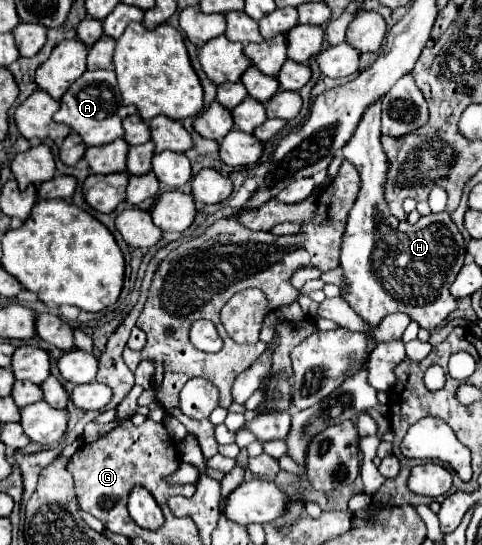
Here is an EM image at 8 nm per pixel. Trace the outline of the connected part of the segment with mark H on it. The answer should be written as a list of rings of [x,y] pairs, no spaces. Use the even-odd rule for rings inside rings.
[[[380,105],[366,109],[366,117],[362,117],[354,137],[348,141],[346,149],[342,149],[342,157],[350,161],[362,177],[362,189],[350,211],[346,233],[342,237],[340,267],[346,277],[344,299],[368,323],[378,323],[382,317],[398,311],[406,313],[422,329],[434,331],[452,311],[458,309],[458,301],[448,289],[464,265],[466,249],[462,233],[446,211],[420,217],[416,225],[398,221],[390,213],[384,197],[388,157],[380,143]]]

